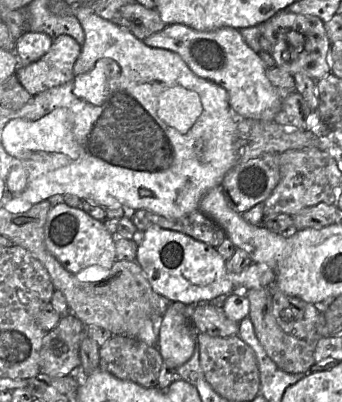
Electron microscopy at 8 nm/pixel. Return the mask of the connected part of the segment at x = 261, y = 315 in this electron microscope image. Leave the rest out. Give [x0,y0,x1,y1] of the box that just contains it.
[246,268,316,374]

